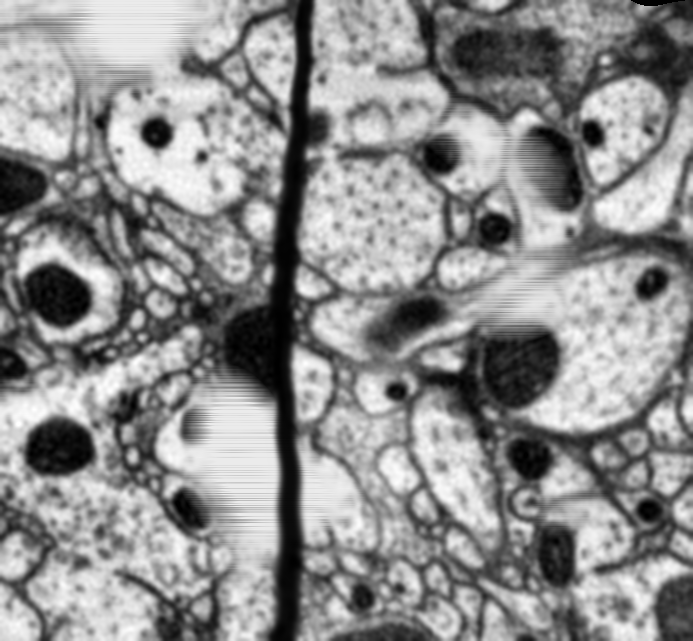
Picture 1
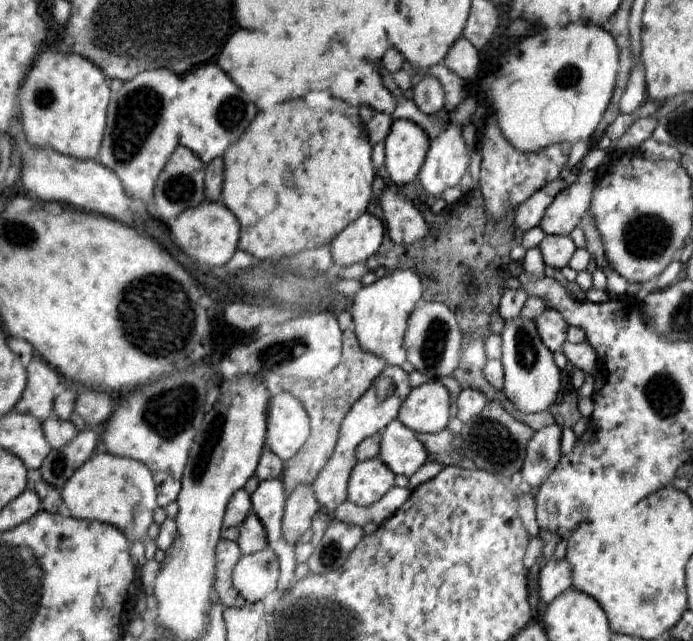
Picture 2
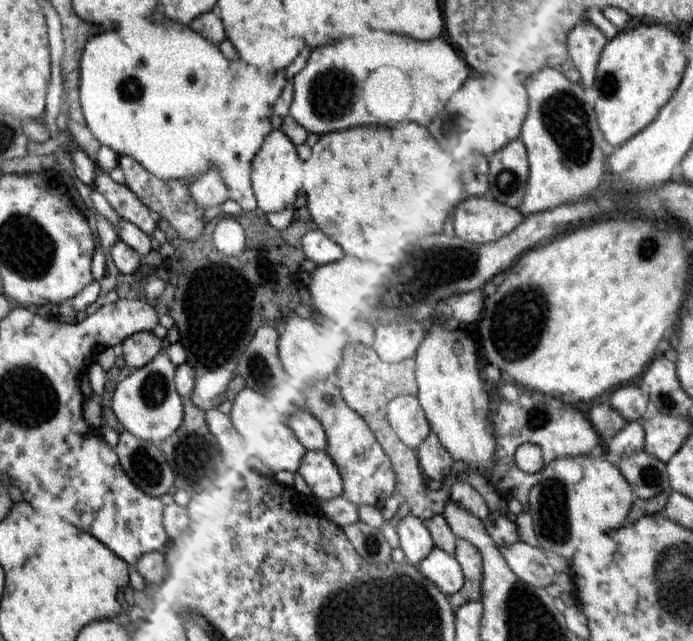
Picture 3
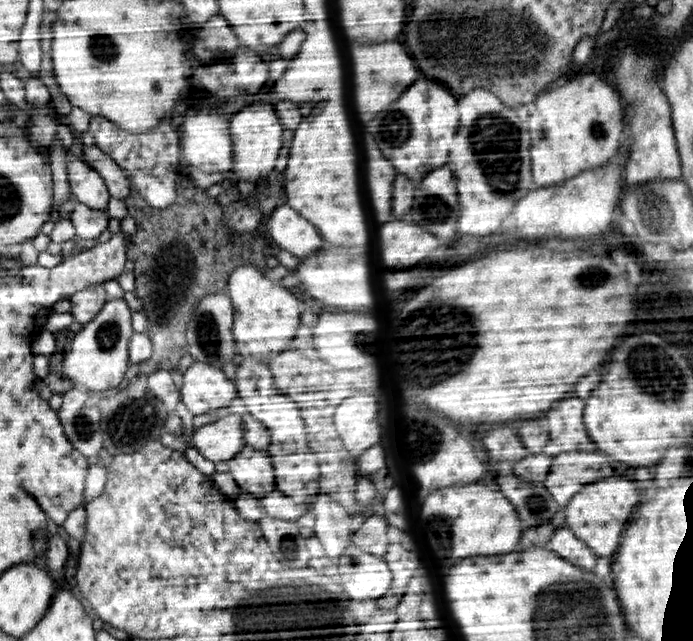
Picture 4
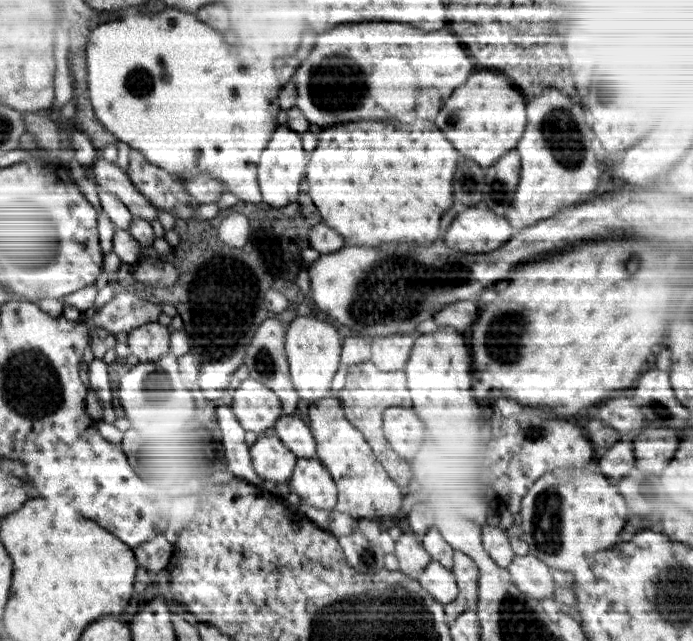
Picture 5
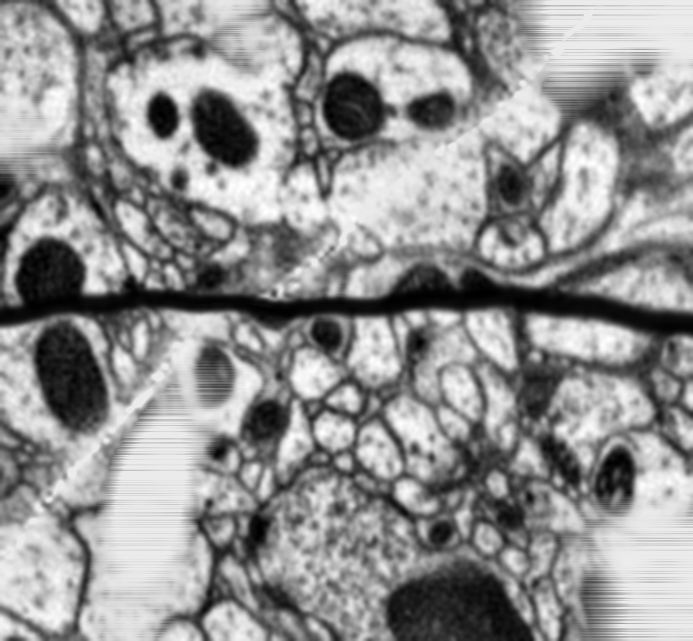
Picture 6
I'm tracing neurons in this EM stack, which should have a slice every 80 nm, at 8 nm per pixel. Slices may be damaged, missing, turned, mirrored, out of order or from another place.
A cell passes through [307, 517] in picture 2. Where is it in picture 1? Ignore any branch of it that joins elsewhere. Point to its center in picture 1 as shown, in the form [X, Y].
[409, 583]

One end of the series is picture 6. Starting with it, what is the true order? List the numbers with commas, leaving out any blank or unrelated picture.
6, 5, 3, 1, 4, 2

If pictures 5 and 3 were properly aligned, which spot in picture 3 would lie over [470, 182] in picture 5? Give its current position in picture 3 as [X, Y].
[474, 171]

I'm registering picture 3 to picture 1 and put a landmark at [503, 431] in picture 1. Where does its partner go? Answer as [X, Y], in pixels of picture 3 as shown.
[509, 385]

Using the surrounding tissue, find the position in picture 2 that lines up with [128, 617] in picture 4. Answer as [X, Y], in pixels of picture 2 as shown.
[473, 639]

